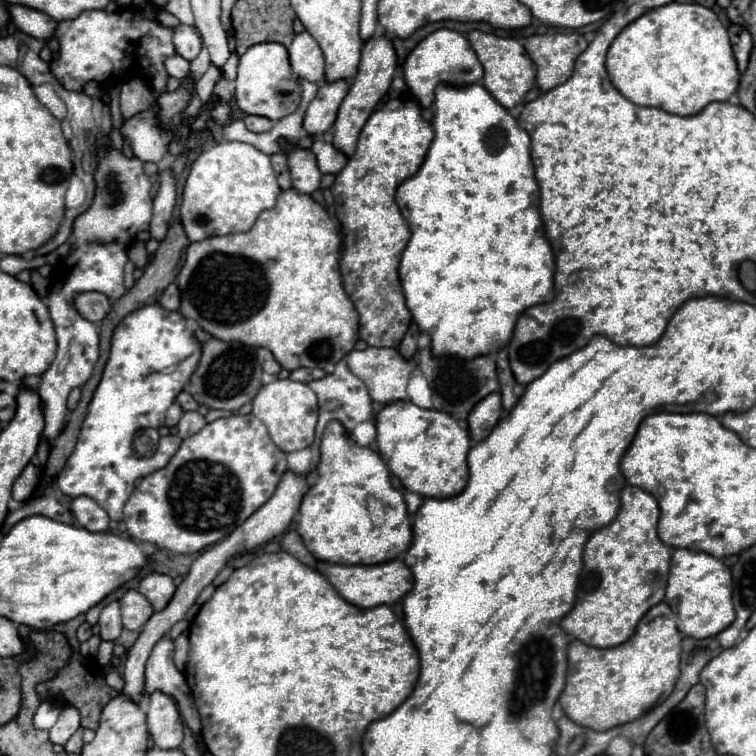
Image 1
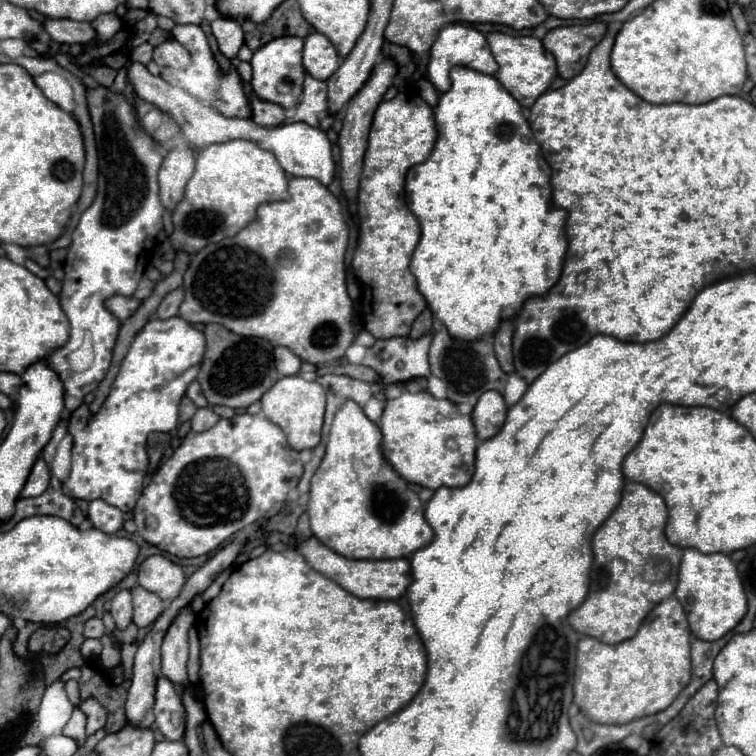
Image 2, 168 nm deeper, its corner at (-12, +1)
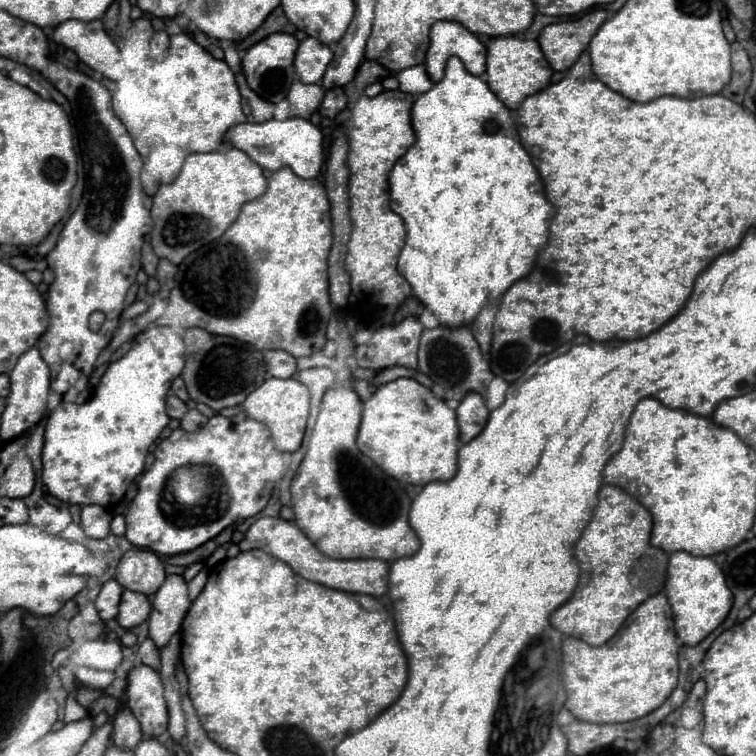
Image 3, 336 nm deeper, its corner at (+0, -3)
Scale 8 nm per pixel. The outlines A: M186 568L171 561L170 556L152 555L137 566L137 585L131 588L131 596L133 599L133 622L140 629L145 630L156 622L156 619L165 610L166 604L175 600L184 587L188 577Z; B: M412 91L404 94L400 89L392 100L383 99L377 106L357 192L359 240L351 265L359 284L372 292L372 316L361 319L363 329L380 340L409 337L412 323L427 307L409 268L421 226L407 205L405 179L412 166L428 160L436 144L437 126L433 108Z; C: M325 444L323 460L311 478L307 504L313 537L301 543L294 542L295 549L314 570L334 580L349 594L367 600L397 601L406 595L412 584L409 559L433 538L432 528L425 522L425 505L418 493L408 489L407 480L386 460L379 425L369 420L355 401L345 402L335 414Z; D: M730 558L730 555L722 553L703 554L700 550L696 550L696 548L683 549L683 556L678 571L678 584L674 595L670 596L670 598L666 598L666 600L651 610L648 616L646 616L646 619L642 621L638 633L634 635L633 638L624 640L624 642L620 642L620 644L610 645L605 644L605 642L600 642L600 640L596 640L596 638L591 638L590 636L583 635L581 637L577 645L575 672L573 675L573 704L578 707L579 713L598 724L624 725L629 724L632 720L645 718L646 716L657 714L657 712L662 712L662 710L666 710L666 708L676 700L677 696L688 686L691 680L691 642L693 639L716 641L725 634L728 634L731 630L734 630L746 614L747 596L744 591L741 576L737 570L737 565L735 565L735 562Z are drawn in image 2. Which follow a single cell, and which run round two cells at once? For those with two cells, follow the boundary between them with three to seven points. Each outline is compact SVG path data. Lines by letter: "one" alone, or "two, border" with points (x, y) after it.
A: two, border (137, 585), (152, 591), (166, 603)
B: one
C: two, border (313, 537), (345, 557), (355, 559), (406, 557), (408, 559)
D: two, border (673, 595), (683, 608), (690, 633), (694, 637)

